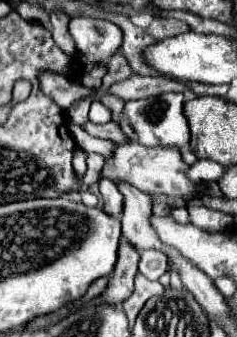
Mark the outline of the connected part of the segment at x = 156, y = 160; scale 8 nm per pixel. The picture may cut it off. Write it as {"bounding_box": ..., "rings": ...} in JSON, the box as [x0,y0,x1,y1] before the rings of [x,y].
{"bounding_box":[103,143,195,195],"rings":[[[123,143],[113,151],[113,157],[103,167],[103,177],[117,181],[127,181],[143,193],[163,193],[163,195],[187,195],[195,191],[195,185],[187,179],[189,165],[183,163],[177,147],[143,147],[139,143]]]}

